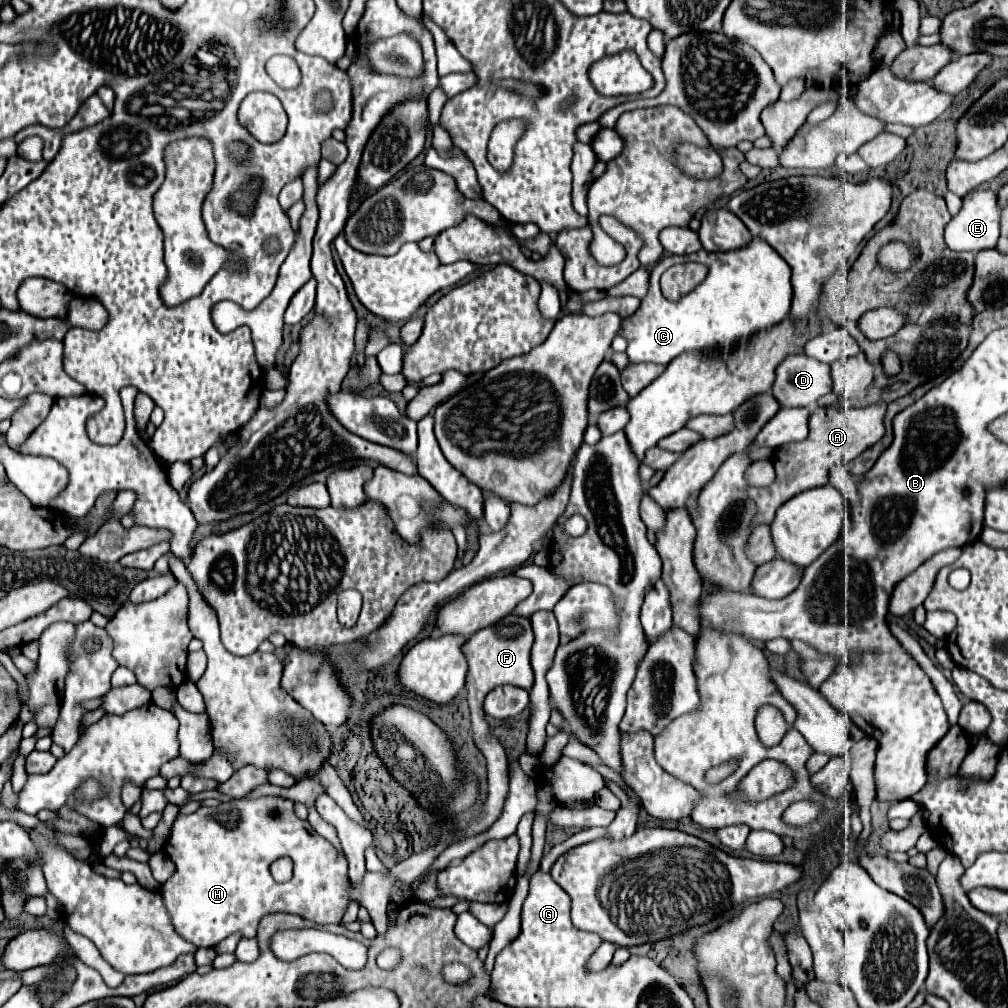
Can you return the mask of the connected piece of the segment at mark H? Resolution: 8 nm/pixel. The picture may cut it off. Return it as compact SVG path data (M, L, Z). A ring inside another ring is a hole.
M266 795L266 797L258 797L258 799L238 799L238 801L228 801L228 803L220 803L218 809L214 811L214 807L200 807L196 809L194 813L190 815L180 815L176 817L174 825L172 825L172 833L166 841L166 847L164 847L166 855L174 861L176 865L176 873L162 885L162 897L164 897L164 905L172 917L172 923L176 927L176 931L188 939L190 943L194 943L196 947L214 947L214 943L220 943L222 939L226 939L228 935L234 935L234 933L240 933L244 939L252 939L256 937L256 927L260 923L260 919L268 913L290 913L290 915L298 915L298 917L304 917L304 919L310 919L310 921L316 921L316 923L340 923L342 919L342 913L344 913L344 907L350 903L348 901L348 887L350 887L350 881L348 881L348 865L346 865L346 859L344 855L340 855L334 845L330 841L326 841L324 837L320 837L308 821L302 821L296 817L294 813L294 801L290 799L284 799L284 797L276 797L276 795ZM272 811L278 811L278 815L272 815ZM282 855L288 855L292 861L294 861L294 877L288 881L288 883L276 883L270 875L270 863L276 861L278 857Z

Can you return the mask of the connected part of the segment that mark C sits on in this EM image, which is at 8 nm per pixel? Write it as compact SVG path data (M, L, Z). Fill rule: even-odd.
M752 239L750 247L744 247L744 249L740 249L740 251L730 251L730 253L708 253L708 251L700 249L700 251L696 251L696 253L692 253L692 255L682 255L682 257L680 257L680 255L672 255L672 257L660 259L660 261L656 263L656 267L652 269L652 273L650 273L650 291L648 291L648 295L642 299L640 311L636 311L636 315L630 315L628 319L624 319L624 323L622 323L622 333L620 333L620 335L624 335L624 337L628 339L628 349L626 349L626 353L628 353L628 357L630 357L632 363L644 363L644 361L650 361L650 363L668 365L674 357L678 357L678 355L682 355L682 353L724 355L724 353L736 351L736 349L738 349L740 345L744 345L752 335L762 333L762 331L766 331L766 329L770 329L770 327L782 323L782 321L788 317L788 313L790 313L790 303L792 303L792 283L790 283L790 267L788 267L788 263L786 263L784 259L780 259L780 255L776 255L776 251L772 251L772 247L768 247L762 239ZM688 261L704 263L704 265L708 267L708 277L698 285L698 289L694 289L692 293L688 293L688 295L682 297L680 301L674 303L674 301L664 299L664 295L662 295L662 291L660 291L660 275L662 275L668 267L672 267L672 265L676 265L676 263L688 263Z

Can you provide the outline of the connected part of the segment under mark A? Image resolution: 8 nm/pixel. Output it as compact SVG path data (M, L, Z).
M878 401L868 407L852 407L852 409L840 409L836 405L832 407L816 407L810 415L810 435L804 441L788 443L776 449L774 453L774 467L776 467L776 481L768 487L750 487L748 493L752 499L756 499L758 515L756 525L760 523L772 523L776 509L792 499L794 495L822 487L830 481L830 471L836 463L848 463L856 459L862 451L870 449L884 437L884 415L886 415L886 401Z

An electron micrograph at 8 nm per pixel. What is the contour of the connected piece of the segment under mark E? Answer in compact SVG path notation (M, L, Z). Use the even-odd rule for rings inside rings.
M974 189L966 197L962 197L962 209L952 217L944 231L946 245L954 251L974 251L996 247L1000 237L1000 205L998 193L994 189Z

